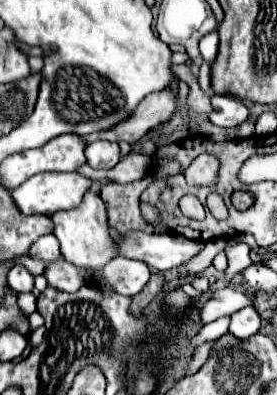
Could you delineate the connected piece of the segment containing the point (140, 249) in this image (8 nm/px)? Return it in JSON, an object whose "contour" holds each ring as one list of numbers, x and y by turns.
{"contour":[[129,232,117,242,119,254,125,258,141,260,157,270,171,270,197,256,205,242,193,242,181,234,145,234]]}

